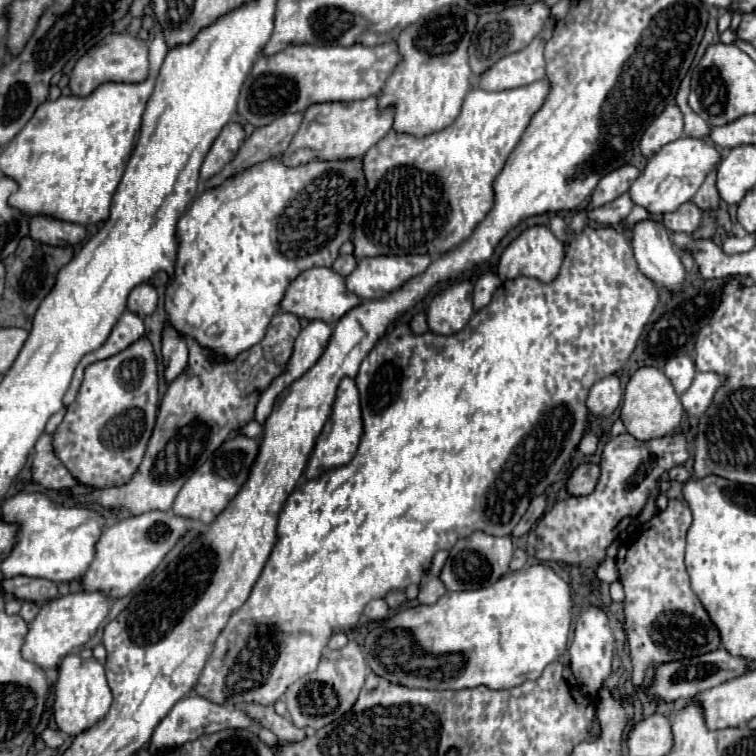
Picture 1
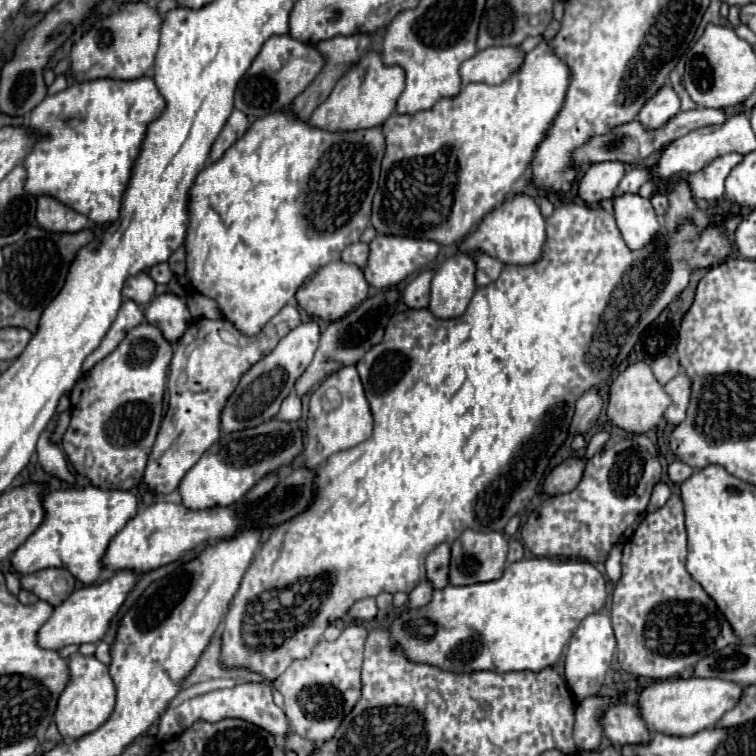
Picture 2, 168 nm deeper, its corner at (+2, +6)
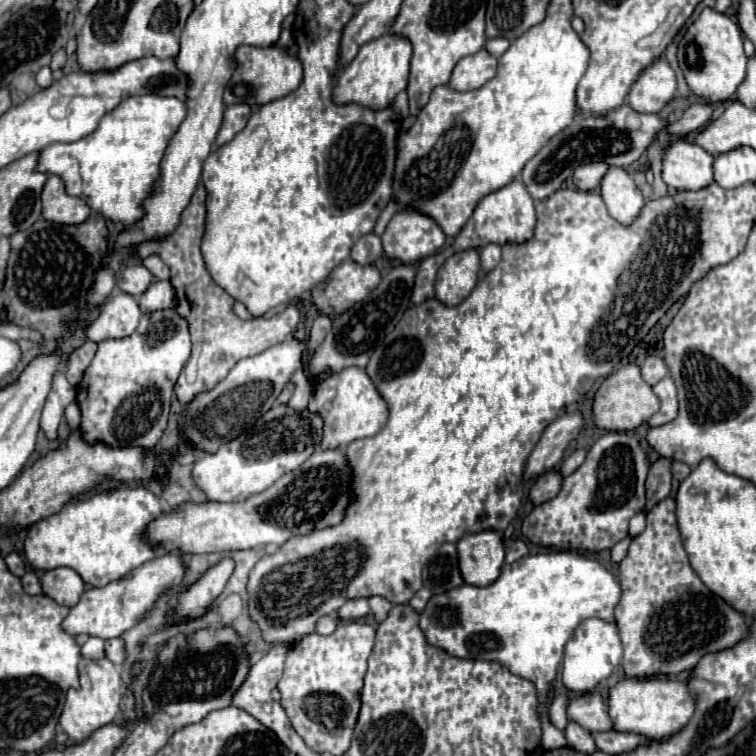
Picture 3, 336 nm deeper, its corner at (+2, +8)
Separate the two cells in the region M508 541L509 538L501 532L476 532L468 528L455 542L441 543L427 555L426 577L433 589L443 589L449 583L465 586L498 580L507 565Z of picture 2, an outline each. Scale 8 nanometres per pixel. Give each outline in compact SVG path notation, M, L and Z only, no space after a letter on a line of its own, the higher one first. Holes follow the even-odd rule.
M466 529L455 542L450 543L449 583L453 586L465 586L498 580L507 565L508 541L509 538L501 532L476 532Z
M441 543L427 555L426 577L433 589L443 589L449 585L448 565L450 564L450 543Z

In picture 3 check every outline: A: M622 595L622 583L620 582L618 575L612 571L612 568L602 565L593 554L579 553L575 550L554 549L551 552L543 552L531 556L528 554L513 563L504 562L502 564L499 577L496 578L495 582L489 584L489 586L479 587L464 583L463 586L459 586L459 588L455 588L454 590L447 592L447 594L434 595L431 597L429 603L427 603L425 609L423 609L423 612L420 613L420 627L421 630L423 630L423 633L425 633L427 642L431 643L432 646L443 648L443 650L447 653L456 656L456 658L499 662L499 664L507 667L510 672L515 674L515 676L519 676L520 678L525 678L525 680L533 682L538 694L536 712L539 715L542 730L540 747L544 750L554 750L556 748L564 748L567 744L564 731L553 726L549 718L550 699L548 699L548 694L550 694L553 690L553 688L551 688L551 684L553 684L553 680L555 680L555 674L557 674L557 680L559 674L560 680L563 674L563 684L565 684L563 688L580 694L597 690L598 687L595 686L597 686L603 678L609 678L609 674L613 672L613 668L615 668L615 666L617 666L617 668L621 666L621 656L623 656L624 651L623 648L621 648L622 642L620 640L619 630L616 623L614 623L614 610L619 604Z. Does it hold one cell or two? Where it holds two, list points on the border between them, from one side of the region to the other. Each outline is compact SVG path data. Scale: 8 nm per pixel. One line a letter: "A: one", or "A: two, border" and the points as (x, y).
A: two, border (613, 623), (597, 618), (585, 619), (564, 644), (560, 673)

